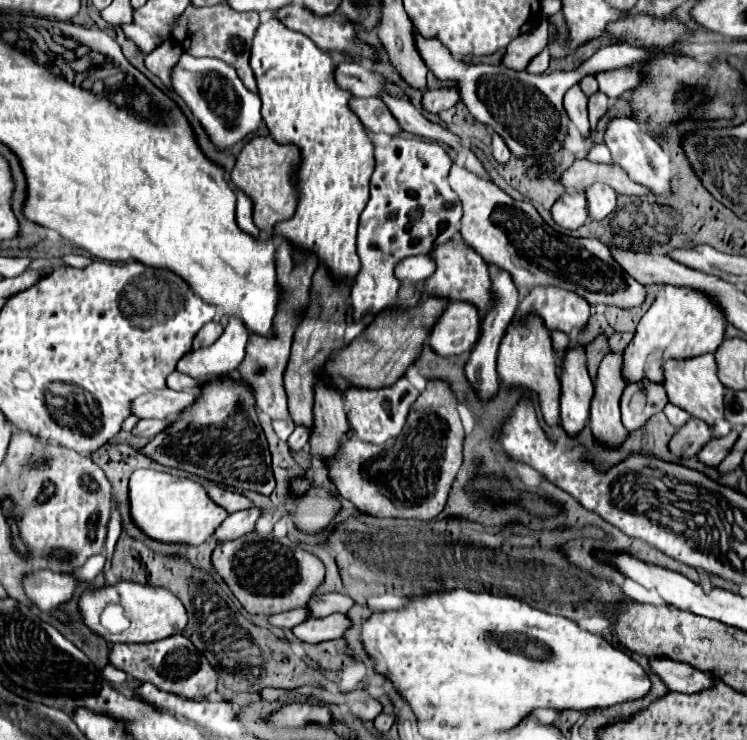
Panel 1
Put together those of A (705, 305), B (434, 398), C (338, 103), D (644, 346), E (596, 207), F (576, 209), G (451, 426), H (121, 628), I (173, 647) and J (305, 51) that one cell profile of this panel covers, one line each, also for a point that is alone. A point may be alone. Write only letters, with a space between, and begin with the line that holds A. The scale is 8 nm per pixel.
A D
B G
C J
E
F
H
I

